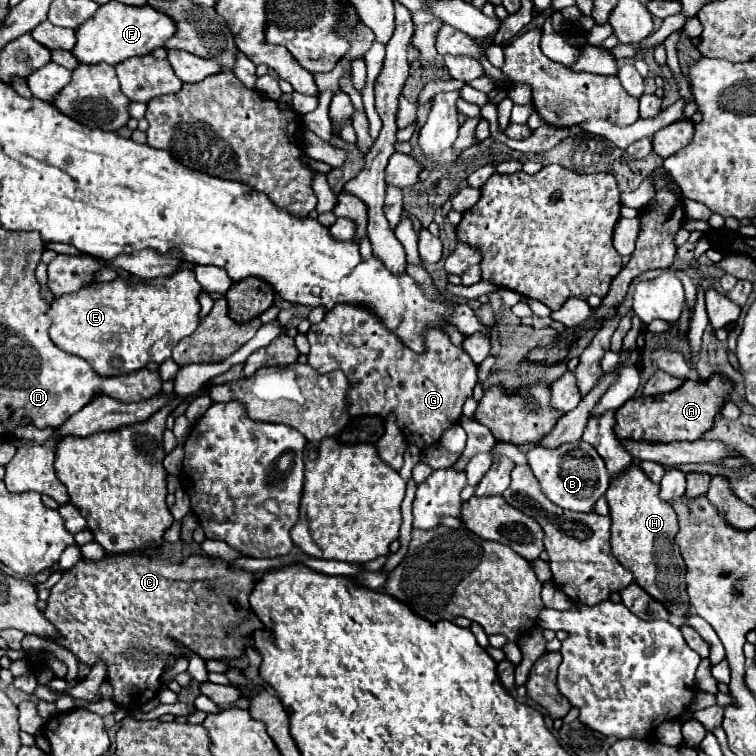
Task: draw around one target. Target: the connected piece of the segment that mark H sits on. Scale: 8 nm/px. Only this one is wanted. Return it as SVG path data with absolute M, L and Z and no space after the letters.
M633 464L611 480L605 494L611 508L611 548L615 558L633 574L633 580L657 602L669 608L669 614L685 618L691 614L689 596L685 600L685 562L675 544L679 530L675 510L659 498L659 486Z

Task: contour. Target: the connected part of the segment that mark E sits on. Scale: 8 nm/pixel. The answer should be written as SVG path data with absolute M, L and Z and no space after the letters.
M117 278L115 282L99 282L81 288L71 296L53 300L48 315L51 318L49 336L57 346L61 346L61 350L87 360L99 376L121 376L141 370L149 362L161 364L171 358L173 346L177 346L181 338L191 336L191 332L199 326L199 300L193 304L179 304L167 296L165 290L149 288L147 282L137 282L131 288L123 288L123 278Z

